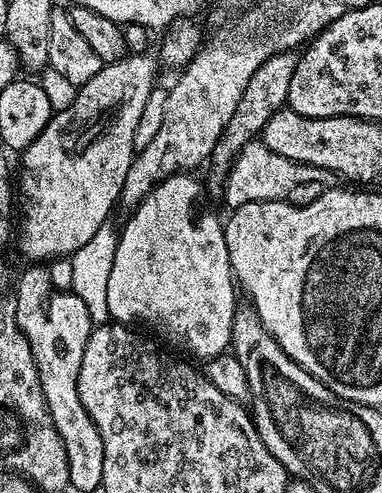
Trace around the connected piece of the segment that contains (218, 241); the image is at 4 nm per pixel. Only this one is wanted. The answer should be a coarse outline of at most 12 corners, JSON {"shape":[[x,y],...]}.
{"shape":[[166,177],[119,229],[107,315],[207,362],[238,285],[221,217]]}

